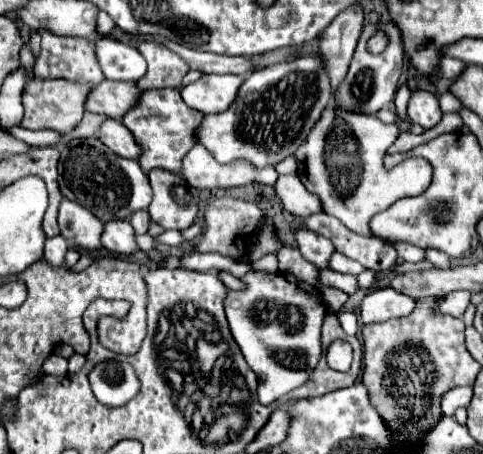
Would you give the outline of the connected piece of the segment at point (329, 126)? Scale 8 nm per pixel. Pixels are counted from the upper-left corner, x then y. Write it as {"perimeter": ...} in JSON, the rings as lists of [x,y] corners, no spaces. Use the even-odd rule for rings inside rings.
{"perimeter":[[[329,105],[309,131],[305,143],[295,151],[297,175],[309,193],[323,201],[323,211],[337,217],[353,233],[371,235],[367,221],[395,203],[399,197],[419,195],[431,183],[432,167],[423,158],[409,158],[391,171],[383,167],[385,151],[399,135],[397,123],[383,123],[375,115],[363,115]]]}

